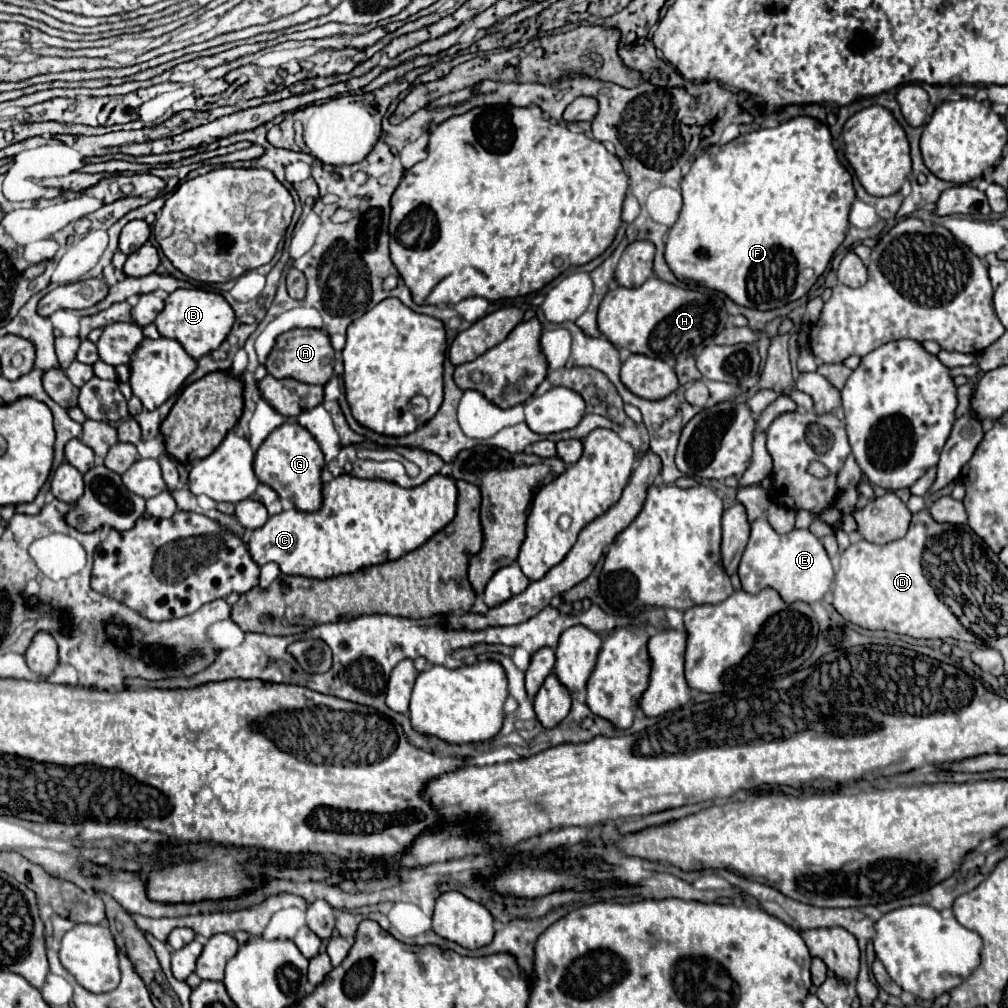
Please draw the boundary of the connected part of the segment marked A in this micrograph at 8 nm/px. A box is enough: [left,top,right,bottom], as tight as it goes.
[266,328,334,386]

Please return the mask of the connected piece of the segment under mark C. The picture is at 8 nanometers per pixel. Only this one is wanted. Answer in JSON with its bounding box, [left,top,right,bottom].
[248,474,458,580]

